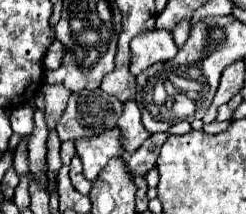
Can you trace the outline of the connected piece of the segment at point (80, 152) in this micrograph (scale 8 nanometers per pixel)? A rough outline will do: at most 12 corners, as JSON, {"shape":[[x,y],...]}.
{"shape":[[117,128],[77,138],[77,156],[91,182],[125,152]]}

